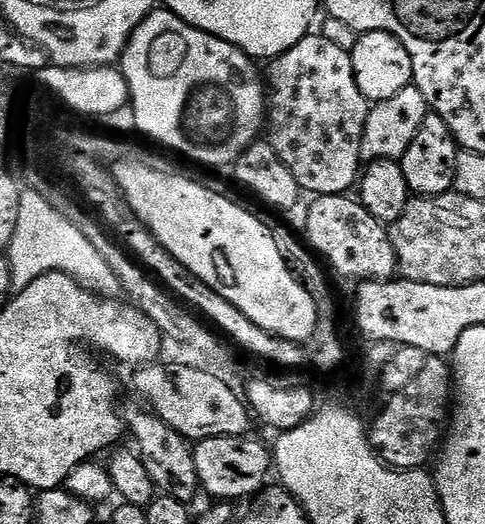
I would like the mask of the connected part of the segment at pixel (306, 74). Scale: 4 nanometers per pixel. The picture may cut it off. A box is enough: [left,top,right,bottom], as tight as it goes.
[264,32,371,196]

